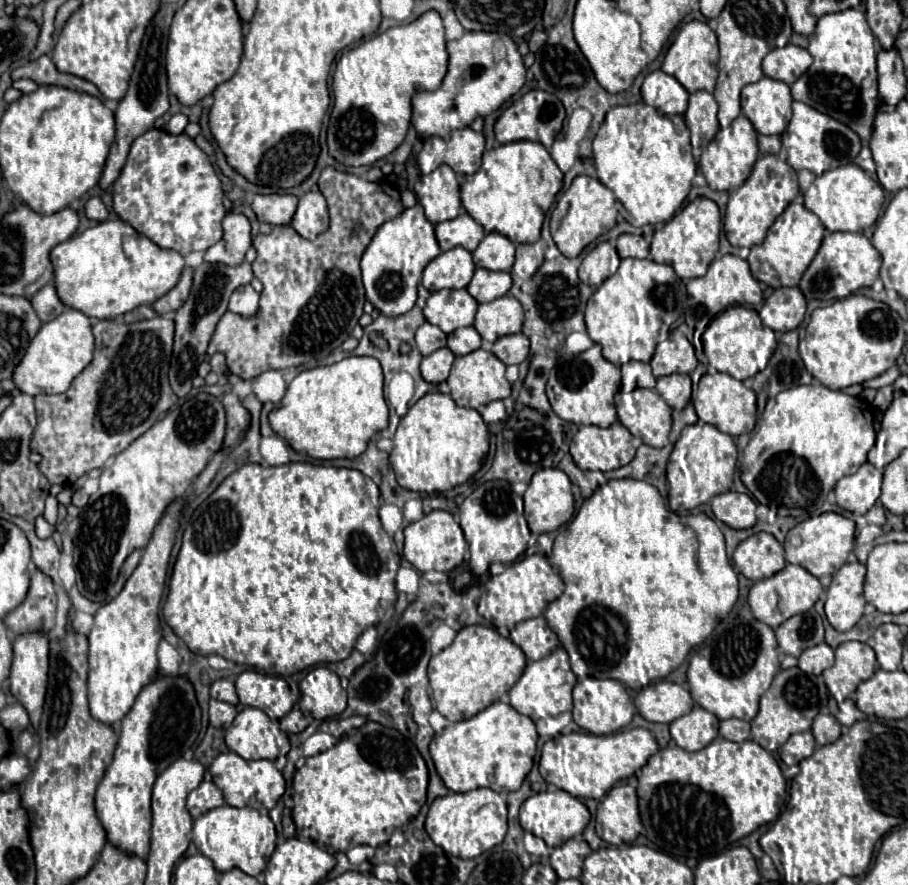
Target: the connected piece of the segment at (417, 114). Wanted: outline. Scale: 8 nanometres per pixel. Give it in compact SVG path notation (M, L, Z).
M454 10L450 16L443 18L445 27L446 49L448 49L448 73L440 85L438 91L420 91L412 99L412 125L416 127L420 137L438 135L442 139L448 139L450 129L468 127L476 117L488 117L496 109L502 107L504 101L508 101L514 93L520 91L526 77L526 67L522 63L522 57L514 45L514 41L508 35L496 35L496 33L484 33L484 31L466 31L457 20Z

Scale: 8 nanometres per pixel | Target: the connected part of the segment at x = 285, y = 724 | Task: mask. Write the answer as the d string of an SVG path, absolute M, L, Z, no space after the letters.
M294 707L284 719L280 719L280 729L286 733L300 733L308 727L308 721L298 707Z

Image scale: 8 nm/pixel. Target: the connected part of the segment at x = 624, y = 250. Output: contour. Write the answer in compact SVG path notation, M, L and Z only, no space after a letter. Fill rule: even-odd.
M620 235L616 241L616 251L622 259L626 257L638 257L638 259L646 259L650 253L650 245L644 241L644 237L640 235Z

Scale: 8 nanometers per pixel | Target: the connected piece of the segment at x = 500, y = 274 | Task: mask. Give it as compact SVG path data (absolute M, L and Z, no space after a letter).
M476 269L472 281L468 283L468 293L478 303L488 303L498 297L504 297L512 287L512 277L506 271L488 271L488 269Z

